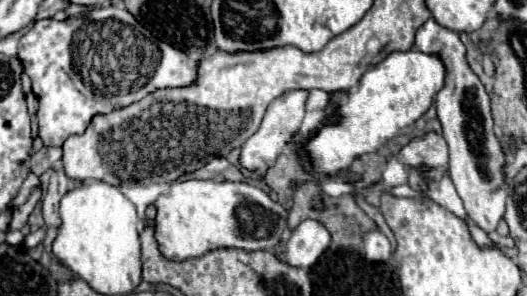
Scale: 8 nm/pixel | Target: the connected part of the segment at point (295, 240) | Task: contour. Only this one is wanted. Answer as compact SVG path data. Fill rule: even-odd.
M305 220L293 230L283 254L283 262L295 268L309 268L327 250L329 242L331 236L319 222Z

